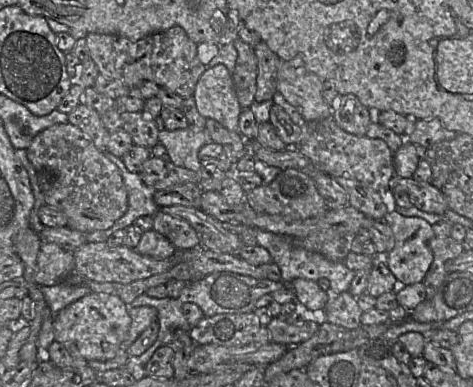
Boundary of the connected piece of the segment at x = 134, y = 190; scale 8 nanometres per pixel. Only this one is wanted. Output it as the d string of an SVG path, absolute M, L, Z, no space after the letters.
M111 152L104 153L105 156L117 165L121 171L124 184L128 193L128 208L126 213L118 219L112 227L106 230L86 233L86 242L106 242L116 231L126 229L135 224L136 219L141 216L151 215L160 211L160 207L154 202L155 188L146 185L139 173L130 172L122 159Z

